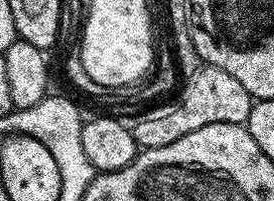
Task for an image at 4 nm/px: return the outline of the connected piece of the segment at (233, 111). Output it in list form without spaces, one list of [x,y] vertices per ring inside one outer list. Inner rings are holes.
[[[202,65],[199,68],[199,71],[191,73],[190,80],[187,83],[185,80],[181,84],[180,90],[173,98],[143,110],[146,112],[135,123],[132,123],[134,140],[138,142],[139,148],[172,145],[174,138],[179,139],[184,137],[184,133],[204,129],[204,125],[216,125],[217,123],[245,124],[249,120],[252,100],[248,89],[244,89],[244,85],[240,85],[240,81],[236,81],[236,77],[232,77],[232,73],[224,73],[224,69],[216,69],[209,65]],[[162,131],[174,132],[162,135]]]

